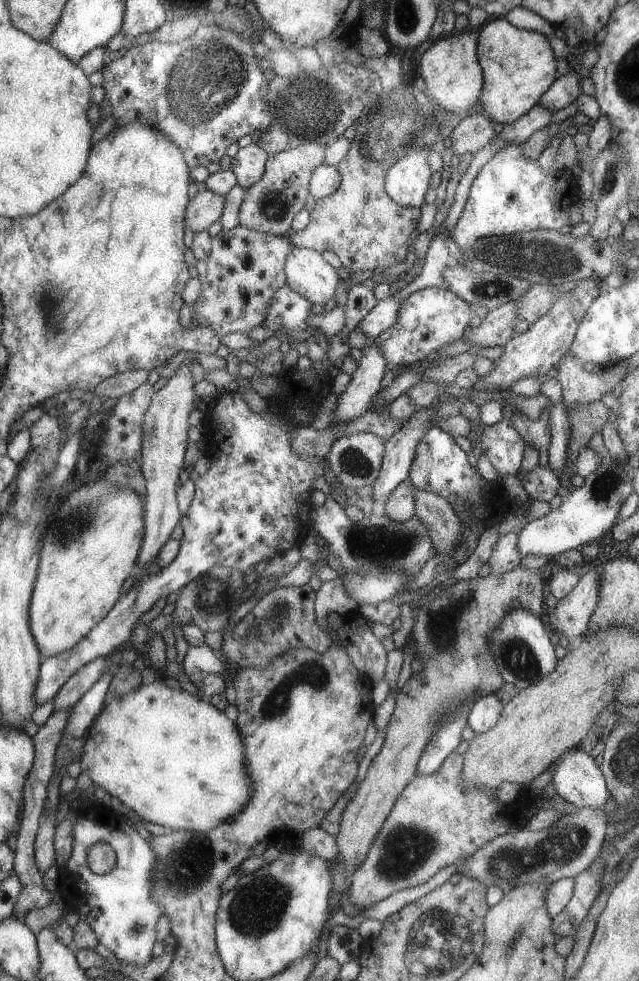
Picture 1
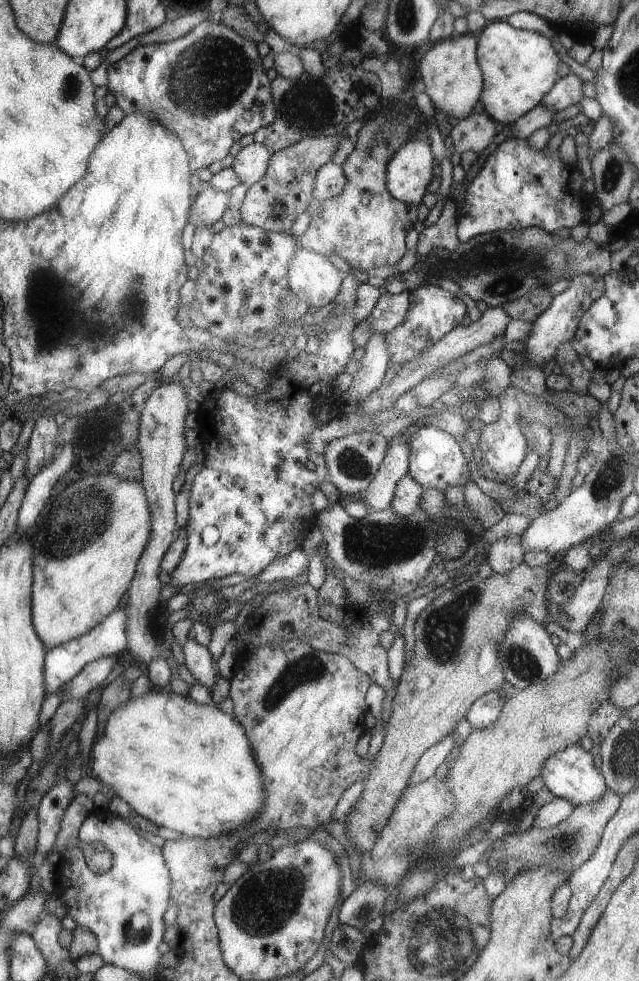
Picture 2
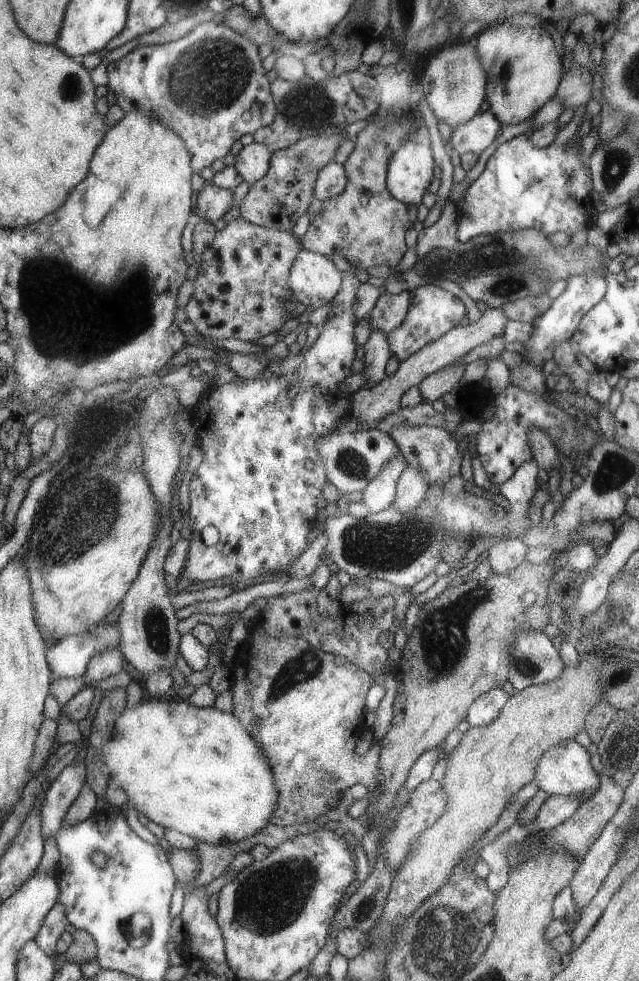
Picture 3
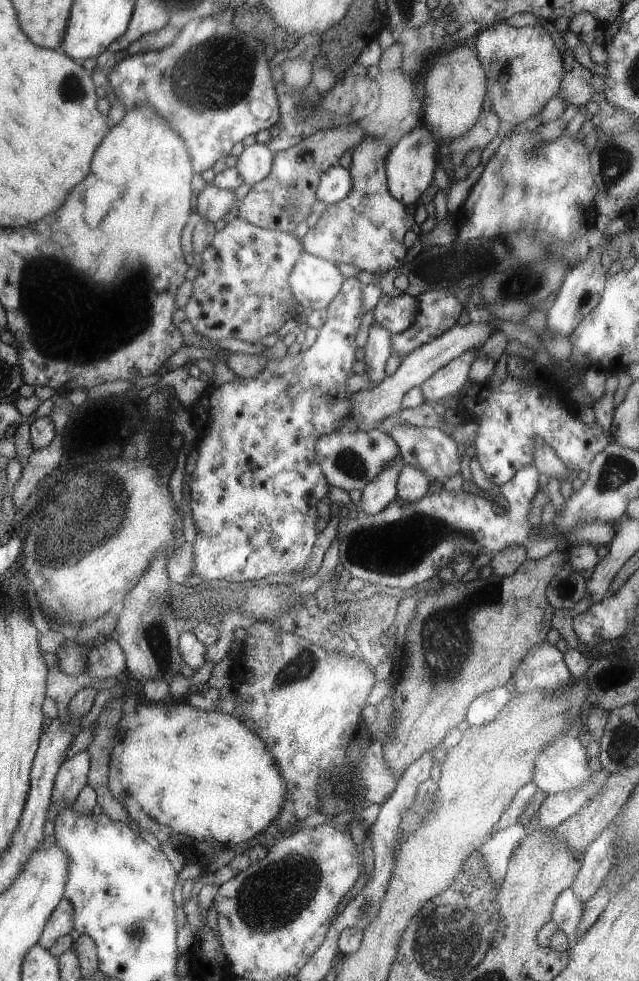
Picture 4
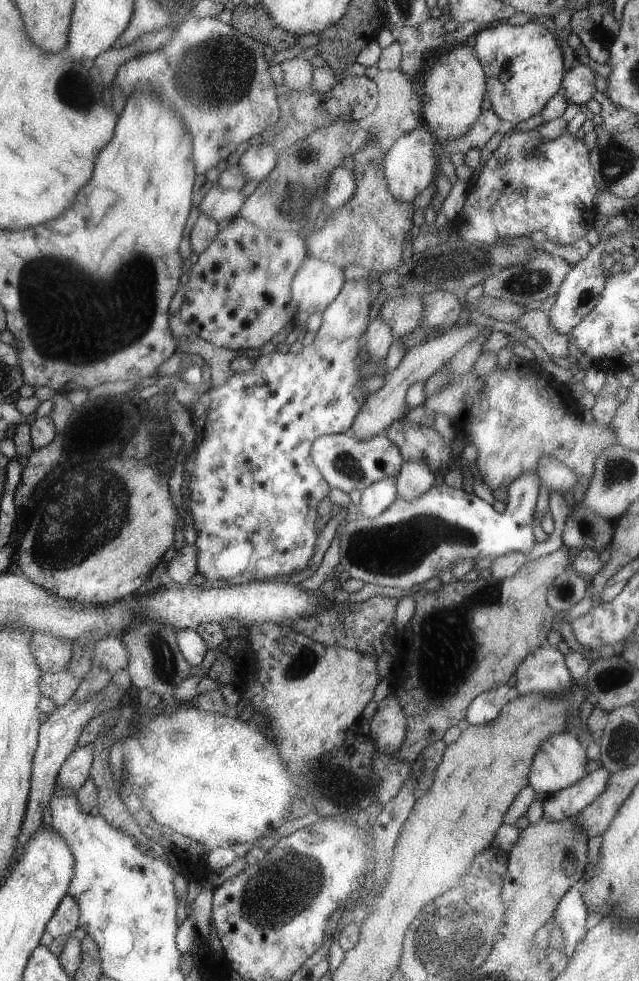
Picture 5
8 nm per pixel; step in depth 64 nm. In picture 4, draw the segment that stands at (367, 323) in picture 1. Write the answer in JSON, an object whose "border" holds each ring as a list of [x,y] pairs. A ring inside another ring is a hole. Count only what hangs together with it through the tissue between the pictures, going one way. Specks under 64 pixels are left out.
{"border":[[[411,295],[383,296],[372,309],[372,325],[391,334],[403,332],[411,324],[411,316],[417,306],[418,301]]]}

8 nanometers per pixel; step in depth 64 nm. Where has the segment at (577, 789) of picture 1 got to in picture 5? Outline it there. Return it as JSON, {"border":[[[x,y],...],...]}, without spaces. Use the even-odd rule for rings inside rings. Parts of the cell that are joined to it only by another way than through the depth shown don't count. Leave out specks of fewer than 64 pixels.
{"border":[[[559,733],[559,736],[551,736],[549,740],[541,744],[537,754],[534,755],[528,785],[534,790],[536,796],[553,795],[554,792],[570,787],[586,775],[586,761],[585,749],[581,747],[573,734]]]}

